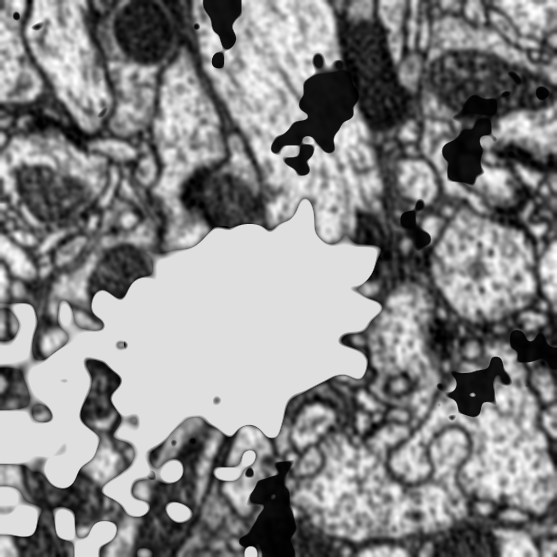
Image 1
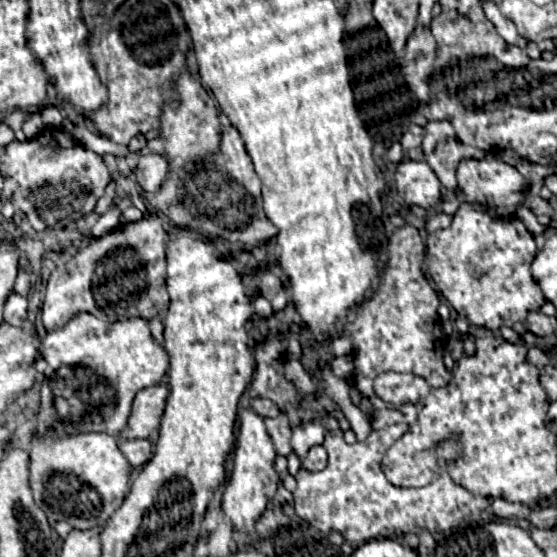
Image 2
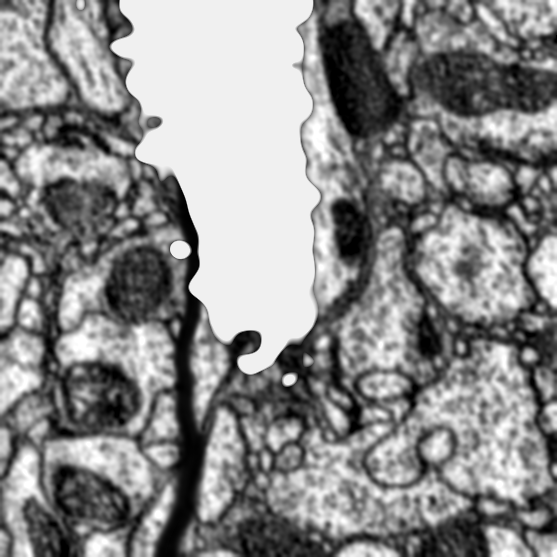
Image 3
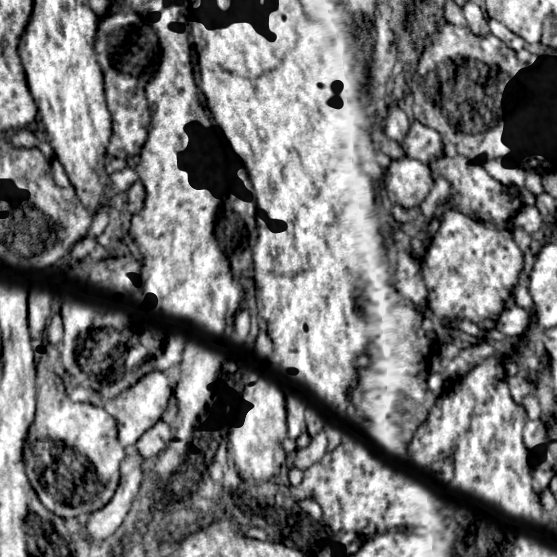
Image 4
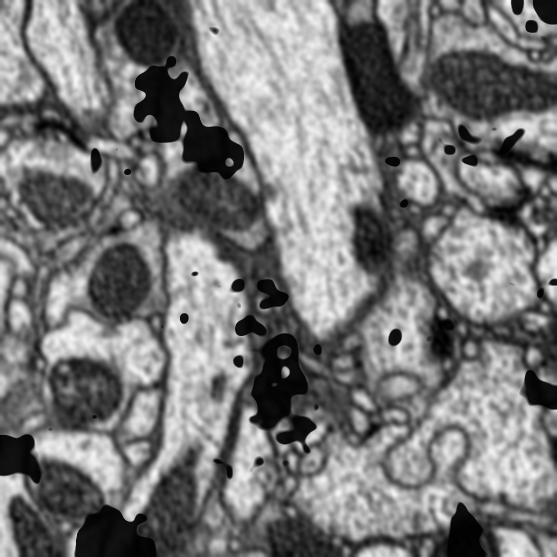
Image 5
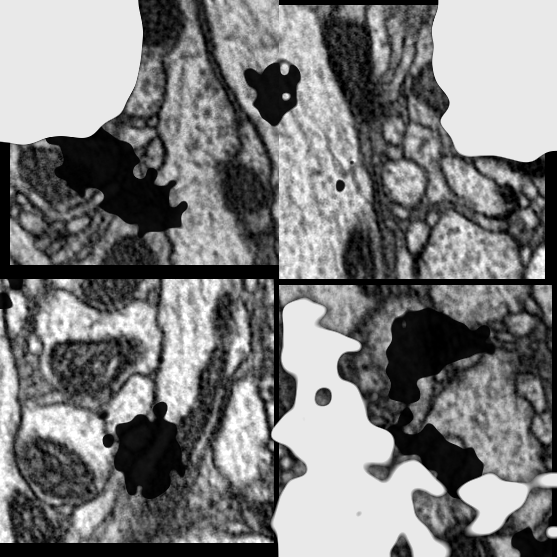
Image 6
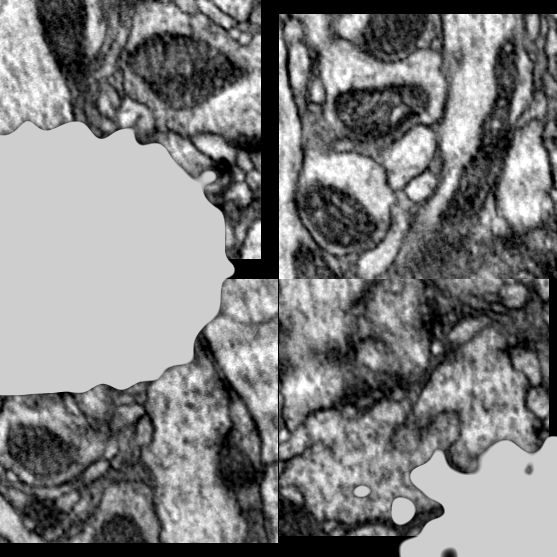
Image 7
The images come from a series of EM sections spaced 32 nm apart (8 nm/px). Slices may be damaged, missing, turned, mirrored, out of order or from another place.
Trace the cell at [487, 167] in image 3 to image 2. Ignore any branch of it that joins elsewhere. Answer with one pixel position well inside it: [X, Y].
[491, 183]

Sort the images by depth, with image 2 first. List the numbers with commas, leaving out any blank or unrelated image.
2, 3, 5, 1, 6, 7, 4

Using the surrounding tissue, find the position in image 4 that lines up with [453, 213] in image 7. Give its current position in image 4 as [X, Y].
[184, 468]

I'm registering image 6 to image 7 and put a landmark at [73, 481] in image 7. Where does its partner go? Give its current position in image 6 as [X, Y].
[83, 203]

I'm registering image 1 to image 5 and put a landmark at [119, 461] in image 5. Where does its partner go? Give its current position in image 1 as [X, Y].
[119, 461]

